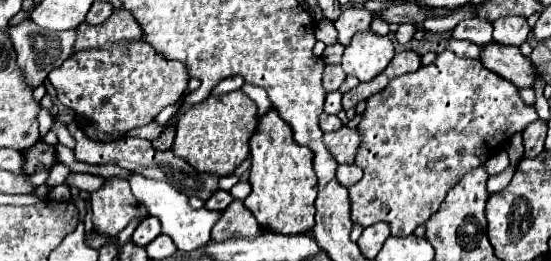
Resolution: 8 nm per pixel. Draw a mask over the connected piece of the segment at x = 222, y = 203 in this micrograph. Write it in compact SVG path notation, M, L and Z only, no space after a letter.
M218 191L218 193L214 193L214 195L206 201L206 209L224 211L232 201L234 201L234 197L232 197L228 191Z

